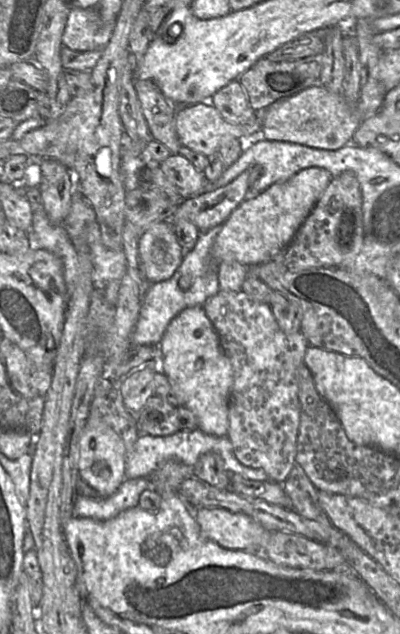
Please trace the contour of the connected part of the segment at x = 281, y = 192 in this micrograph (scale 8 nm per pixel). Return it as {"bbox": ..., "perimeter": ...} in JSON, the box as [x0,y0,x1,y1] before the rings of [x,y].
{"bbox":[211,167,332,266],"perimeter":[[[311,167],[284,182],[271,185],[254,198],[244,200],[222,224],[214,240],[211,257],[215,263],[235,260],[252,266],[280,255],[291,243],[332,179],[332,174],[326,169]]]}

